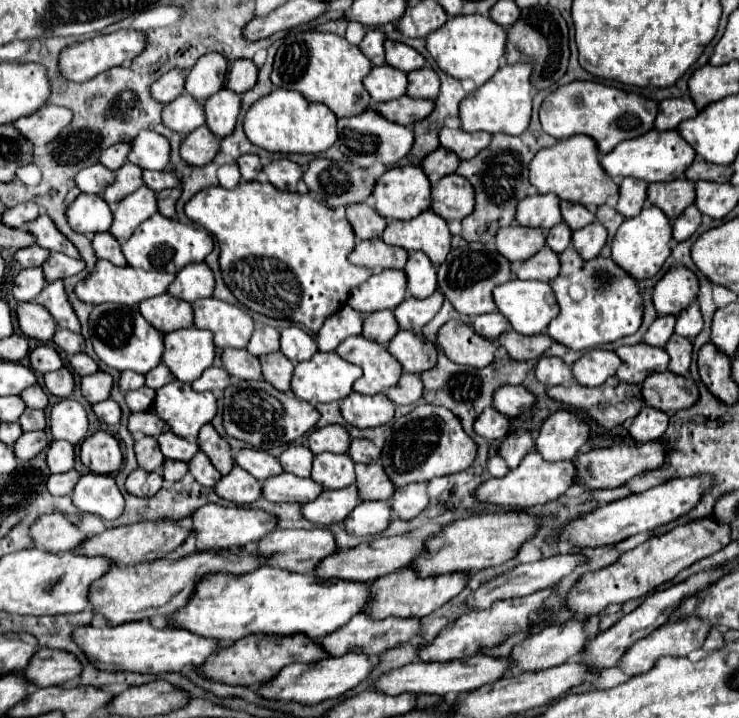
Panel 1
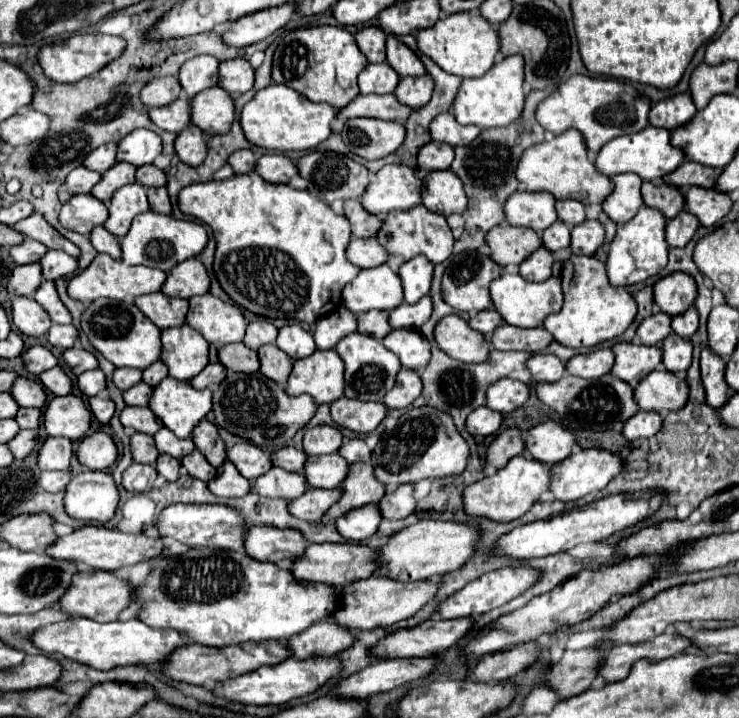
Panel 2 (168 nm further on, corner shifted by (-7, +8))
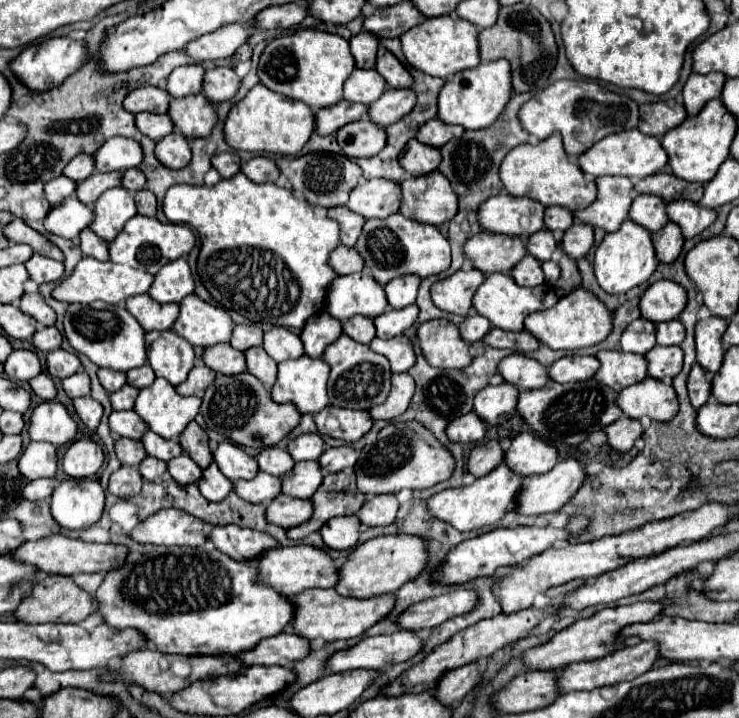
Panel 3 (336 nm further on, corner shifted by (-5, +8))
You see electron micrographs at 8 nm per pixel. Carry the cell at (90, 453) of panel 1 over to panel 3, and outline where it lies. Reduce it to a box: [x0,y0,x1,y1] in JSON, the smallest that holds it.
[62,437,104,479]

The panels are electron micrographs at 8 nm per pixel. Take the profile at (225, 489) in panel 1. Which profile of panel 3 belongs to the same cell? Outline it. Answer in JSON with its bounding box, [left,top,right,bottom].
[198,463,234,501]

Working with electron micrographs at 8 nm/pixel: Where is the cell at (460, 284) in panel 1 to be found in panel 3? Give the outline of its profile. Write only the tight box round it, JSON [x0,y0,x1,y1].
[432,269,482,317]

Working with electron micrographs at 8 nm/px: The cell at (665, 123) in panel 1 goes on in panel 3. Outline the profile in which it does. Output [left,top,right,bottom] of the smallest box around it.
[638,99,688,139]

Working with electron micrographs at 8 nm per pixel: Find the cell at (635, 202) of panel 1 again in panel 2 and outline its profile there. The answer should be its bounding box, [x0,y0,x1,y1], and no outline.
[602,173,642,225]

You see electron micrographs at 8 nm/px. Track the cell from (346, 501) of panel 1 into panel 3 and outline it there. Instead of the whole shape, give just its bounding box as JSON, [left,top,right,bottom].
[268,495,314,527]

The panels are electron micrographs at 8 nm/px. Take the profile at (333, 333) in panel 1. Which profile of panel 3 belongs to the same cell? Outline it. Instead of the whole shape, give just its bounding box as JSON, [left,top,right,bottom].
[300,313,342,357]

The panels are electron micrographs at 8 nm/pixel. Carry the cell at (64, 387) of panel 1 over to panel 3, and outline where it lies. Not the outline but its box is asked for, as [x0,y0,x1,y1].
[30,371,58,401]

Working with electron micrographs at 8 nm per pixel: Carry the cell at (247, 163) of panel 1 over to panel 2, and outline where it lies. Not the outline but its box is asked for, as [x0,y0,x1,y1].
[228,149,256,173]

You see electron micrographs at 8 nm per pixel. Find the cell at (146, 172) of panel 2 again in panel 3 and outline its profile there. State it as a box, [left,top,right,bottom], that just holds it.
[122,169,146,191]

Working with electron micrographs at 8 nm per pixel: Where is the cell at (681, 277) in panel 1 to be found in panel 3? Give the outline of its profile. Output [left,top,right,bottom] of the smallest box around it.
[640,279,688,323]

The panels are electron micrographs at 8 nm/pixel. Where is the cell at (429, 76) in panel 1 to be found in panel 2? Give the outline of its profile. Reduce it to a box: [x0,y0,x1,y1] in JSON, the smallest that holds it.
[394,75,434,109]

